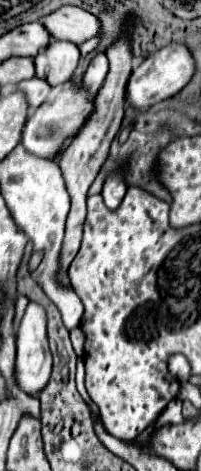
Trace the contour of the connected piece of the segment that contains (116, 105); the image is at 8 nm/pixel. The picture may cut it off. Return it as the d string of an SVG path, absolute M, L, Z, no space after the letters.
M128 39L108 47L106 57L110 61L110 71L106 75L106 81L104 81L100 93L94 99L94 111L88 115L80 133L74 137L72 145L64 151L62 159L58 161L62 175L64 175L64 181L66 181L66 189L68 189L70 199L72 199L72 209L70 209L70 215L66 221L66 235L64 235L64 243L60 249L60 271L56 275L64 287L68 287L68 283L70 283L68 281L68 267L80 249L82 225L84 225L84 217L86 217L86 193L88 193L90 185L94 183L102 163L106 161L110 143L116 137L116 133L120 131L120 125L124 119L124 85L128 81L128 73L132 73L132 53L130 53Z

